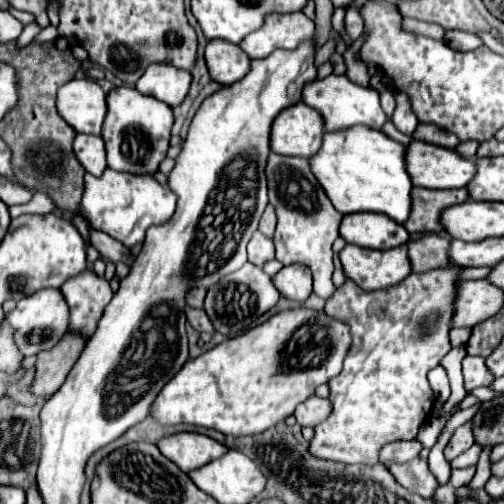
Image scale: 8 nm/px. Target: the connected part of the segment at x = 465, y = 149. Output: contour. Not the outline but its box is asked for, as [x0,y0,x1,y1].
[454,142,478,160]

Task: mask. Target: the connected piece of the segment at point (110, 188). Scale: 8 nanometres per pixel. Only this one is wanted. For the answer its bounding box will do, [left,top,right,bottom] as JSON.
[80,168,176,248]

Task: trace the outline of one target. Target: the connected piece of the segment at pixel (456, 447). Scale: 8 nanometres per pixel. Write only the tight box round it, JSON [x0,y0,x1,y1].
[444,422,474,462]

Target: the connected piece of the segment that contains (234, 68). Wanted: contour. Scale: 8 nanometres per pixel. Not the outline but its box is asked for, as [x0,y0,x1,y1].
[204,40,250,86]

